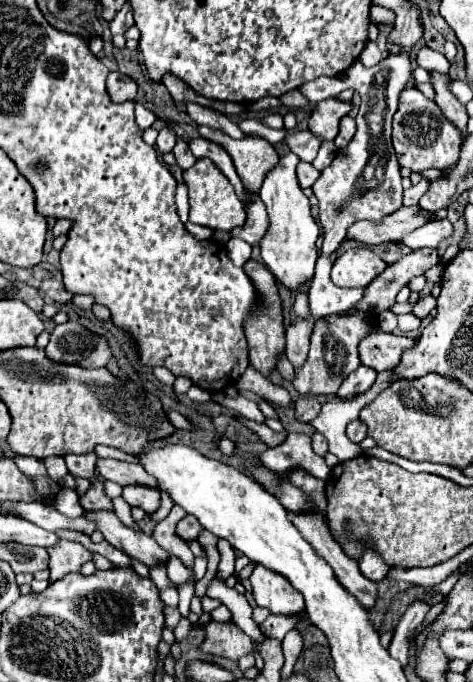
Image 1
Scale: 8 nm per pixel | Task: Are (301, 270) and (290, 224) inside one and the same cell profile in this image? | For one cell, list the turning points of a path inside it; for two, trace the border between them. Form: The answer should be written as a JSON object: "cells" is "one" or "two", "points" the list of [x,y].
{"cells":"one","points":[[293,247]]}

